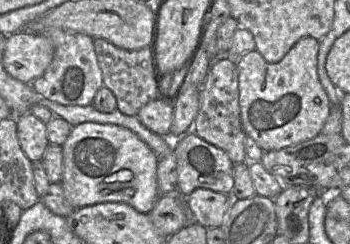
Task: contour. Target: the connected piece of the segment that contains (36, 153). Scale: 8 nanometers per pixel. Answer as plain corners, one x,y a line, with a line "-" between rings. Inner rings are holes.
30,112
16,118
17,137
20,147
31,162
41,161
50,144
46,134
46,124

